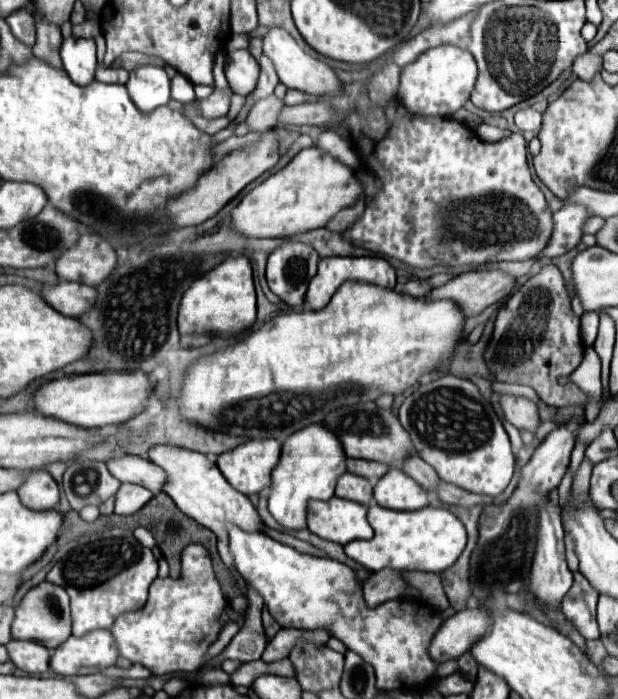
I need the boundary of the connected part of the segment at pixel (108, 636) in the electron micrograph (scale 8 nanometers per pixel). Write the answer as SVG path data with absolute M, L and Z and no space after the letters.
M92 630L80 638L70 636L62 646L58 646L52 652L50 668L64 678L72 678L72 676L80 676L80 674L92 674L94 670L110 668L116 664L116 660L118 660L118 648L116 648L112 632L110 630Z

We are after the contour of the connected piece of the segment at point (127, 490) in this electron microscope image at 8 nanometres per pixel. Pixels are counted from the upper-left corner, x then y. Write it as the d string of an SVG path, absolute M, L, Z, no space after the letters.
M122 484L122 486L118 488L118 494L116 494L114 514L122 514L122 516L134 514L134 512L138 512L150 498L152 498L152 494L150 494L150 490L146 490L146 488L136 486L136 484Z

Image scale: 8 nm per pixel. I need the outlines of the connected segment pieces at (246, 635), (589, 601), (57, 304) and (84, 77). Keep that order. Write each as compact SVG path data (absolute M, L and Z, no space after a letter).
M248 586L248 614L246 614L246 624L244 628L232 638L232 642L226 646L226 650L214 657L202 669L219 668L226 659L240 660L240 662L252 662L258 660L266 648L266 638L264 638L264 628L260 620L262 612L262 596L256 594L252 586Z
M574 572L574 586L562 600L562 614L588 640L600 638L596 622L596 602L598 592L580 572Z
M60 282L54 288L44 288L42 290L44 300L62 312L64 316L74 316L80 318L84 312L90 310L90 306L96 302L96 288L78 284L78 282Z
M66 38L62 42L62 50L60 50L62 62L64 62L64 70L70 76L70 80L78 86L86 86L94 80L94 72L96 72L96 44L94 40L86 40L86 38Z

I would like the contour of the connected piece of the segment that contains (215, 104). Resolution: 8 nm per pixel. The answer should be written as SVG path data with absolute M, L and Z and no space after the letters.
M214 90L210 94L210 98L202 100L202 102L196 102L202 110L202 114L206 118L218 118L218 116L226 116L228 114L228 108L230 108L230 94L224 92L224 90Z

